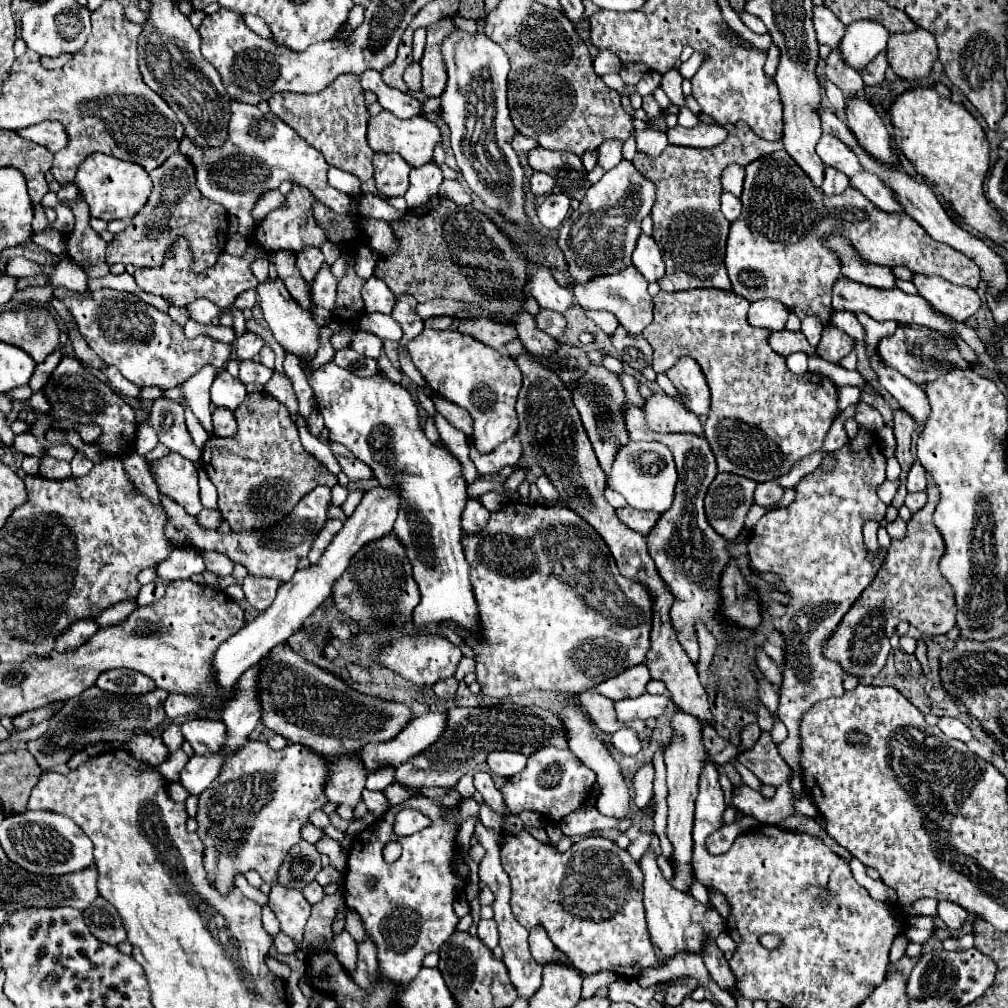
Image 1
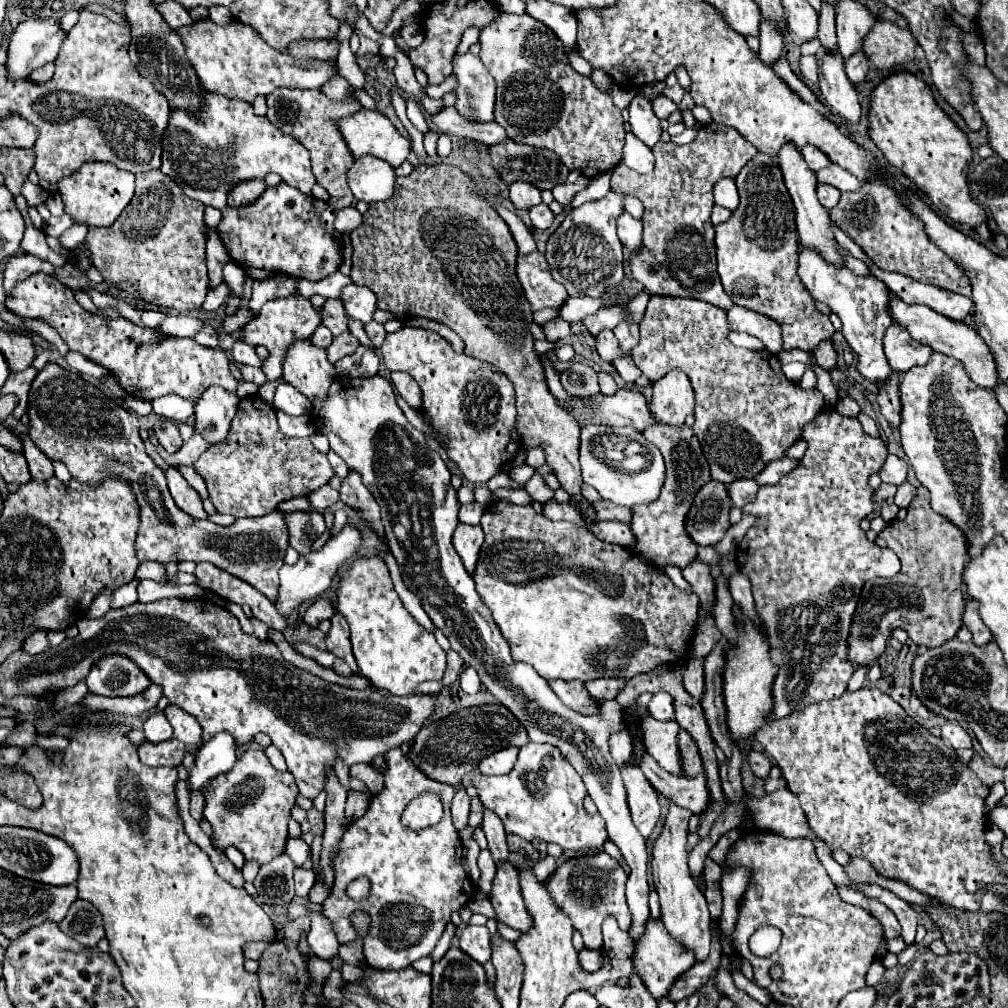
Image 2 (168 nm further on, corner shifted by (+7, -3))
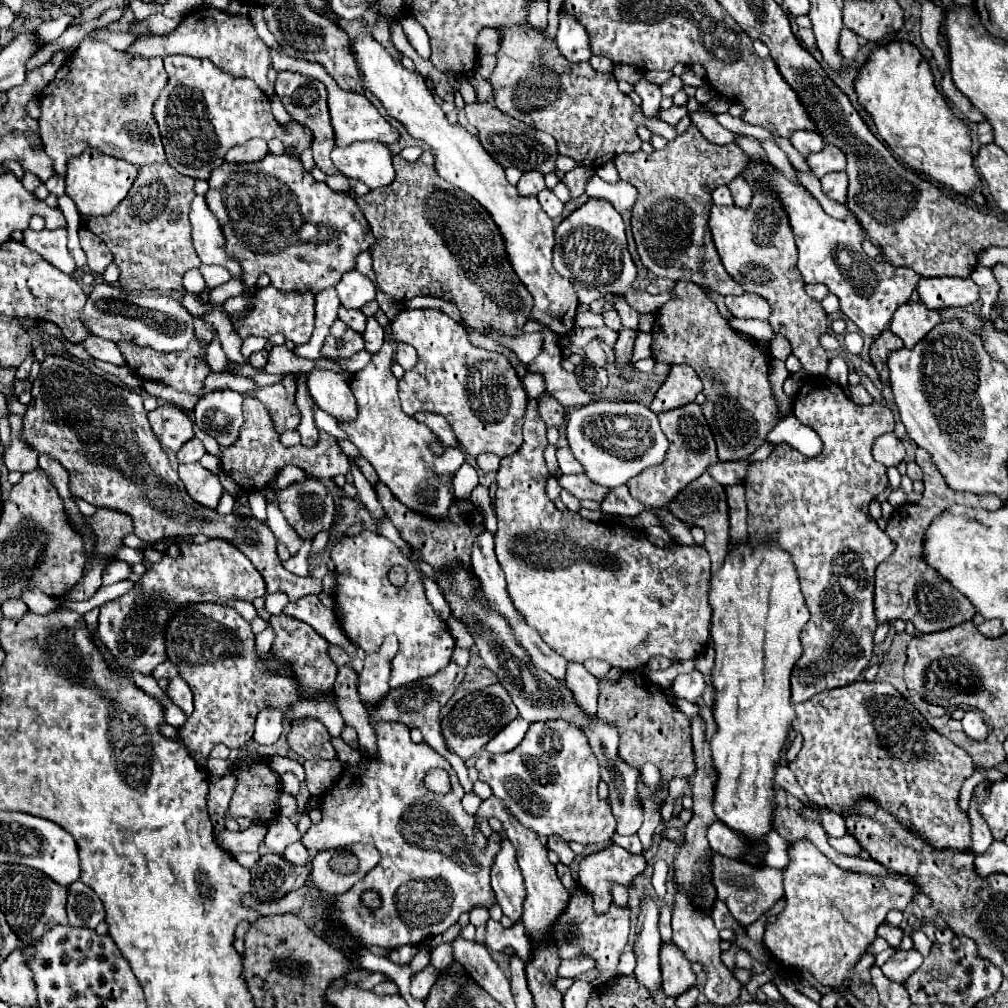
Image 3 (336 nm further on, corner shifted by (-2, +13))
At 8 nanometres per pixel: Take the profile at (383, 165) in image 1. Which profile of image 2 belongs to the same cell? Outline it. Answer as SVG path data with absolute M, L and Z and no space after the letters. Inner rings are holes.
M362 156L348 168L348 188L356 200L368 204L388 200L394 194L394 180L394 168L376 156Z

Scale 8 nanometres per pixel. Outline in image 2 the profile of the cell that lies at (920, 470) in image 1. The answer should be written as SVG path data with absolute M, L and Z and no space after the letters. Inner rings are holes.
M888 454L884 466L880 468L878 476L882 478L882 482L888 482L888 484L894 484L894 486L900 486L902 482L906 482L906 472L908 472L908 464L894 456L894 454Z

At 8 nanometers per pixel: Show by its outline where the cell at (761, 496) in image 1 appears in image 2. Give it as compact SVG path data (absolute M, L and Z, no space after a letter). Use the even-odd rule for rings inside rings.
M744 478L744 480L734 480L732 484L728 484L726 490L728 490L732 504L742 508L744 504L748 504L748 500L752 500L752 496L756 496L756 486L758 484L754 480Z

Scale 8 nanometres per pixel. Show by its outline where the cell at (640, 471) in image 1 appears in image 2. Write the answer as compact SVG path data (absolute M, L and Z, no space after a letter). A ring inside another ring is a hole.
M584 426L580 430L580 466L586 484L594 486L602 498L628 508L656 500L664 484L664 460L658 448L632 426Z

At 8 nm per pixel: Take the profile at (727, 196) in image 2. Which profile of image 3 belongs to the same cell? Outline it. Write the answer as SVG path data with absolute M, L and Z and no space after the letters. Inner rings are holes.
M739 176L737 178L733 178L729 184L727 184L727 188L731 190L731 194L733 194L733 200L735 200L735 204L737 206L741 206L741 208L747 208L749 204L751 204L751 196L753 196L753 190L745 184L745 180L741 180Z

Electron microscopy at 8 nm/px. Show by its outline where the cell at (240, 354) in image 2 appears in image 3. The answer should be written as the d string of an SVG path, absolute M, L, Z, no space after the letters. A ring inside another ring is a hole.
M247 336L247 338L243 340L243 348L241 348L241 352L243 352L243 356L245 356L245 358L249 358L253 352L257 352L257 350L263 350L263 348L265 348L265 344L267 344L267 338Z

